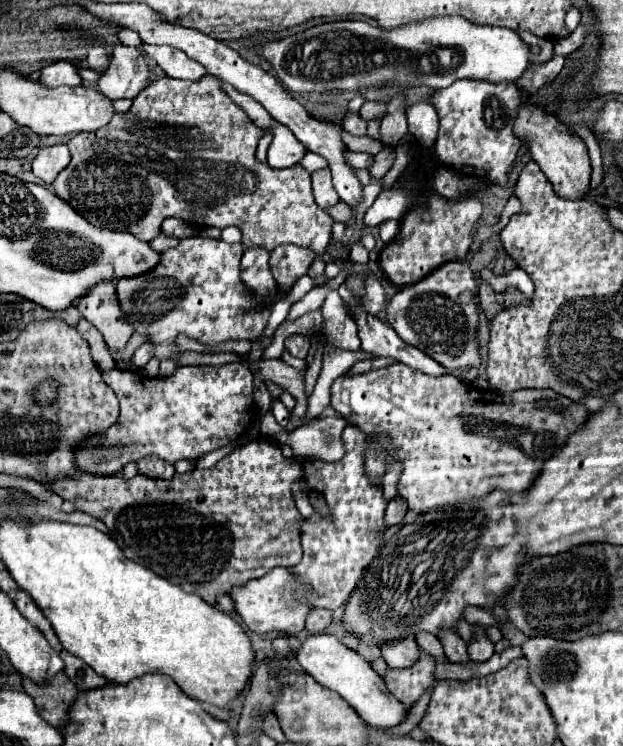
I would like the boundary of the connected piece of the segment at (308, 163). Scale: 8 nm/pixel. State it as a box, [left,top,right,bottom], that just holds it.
[298,153,328,175]

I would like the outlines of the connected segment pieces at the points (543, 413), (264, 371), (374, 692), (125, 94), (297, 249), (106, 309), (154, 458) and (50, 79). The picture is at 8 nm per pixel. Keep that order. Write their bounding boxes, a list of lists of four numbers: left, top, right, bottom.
[[330,363,590,513],[258,359,308,421],[294,633,406,729],[96,45,150,101],[270,245,314,289],[78,281,132,351],[138,455,176,479],[38,61,82,89]]

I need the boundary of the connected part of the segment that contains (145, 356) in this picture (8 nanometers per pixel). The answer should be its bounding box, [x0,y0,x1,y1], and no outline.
[134,343,152,367]

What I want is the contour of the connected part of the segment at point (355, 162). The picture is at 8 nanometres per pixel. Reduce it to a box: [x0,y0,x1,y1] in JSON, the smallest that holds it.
[346,151,374,169]

